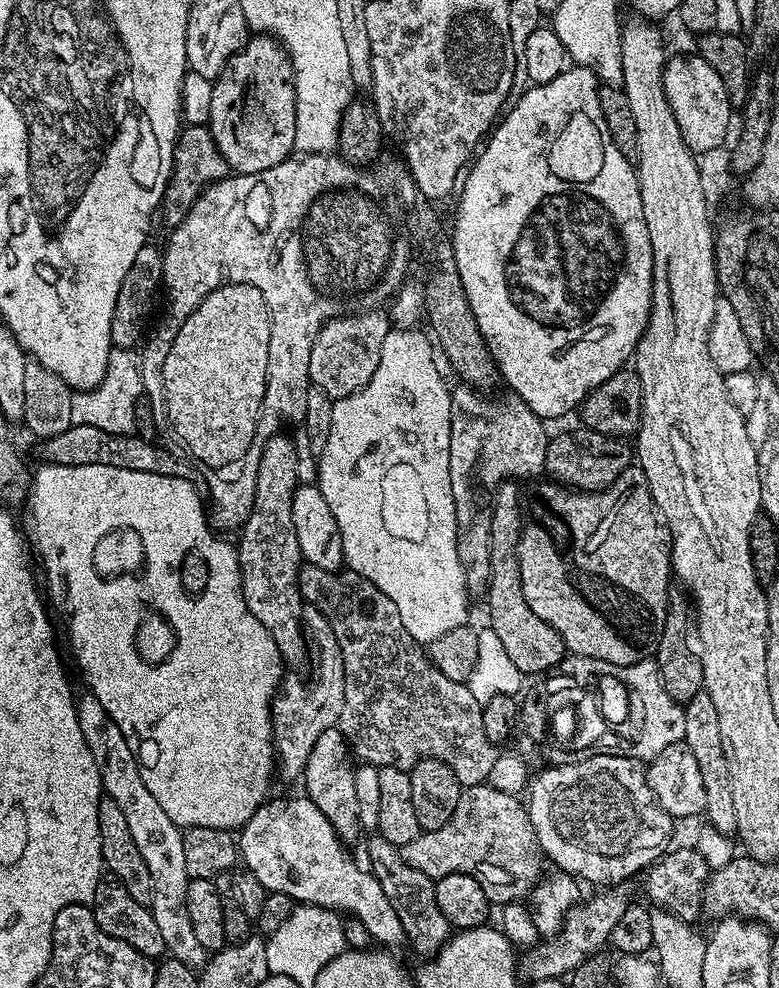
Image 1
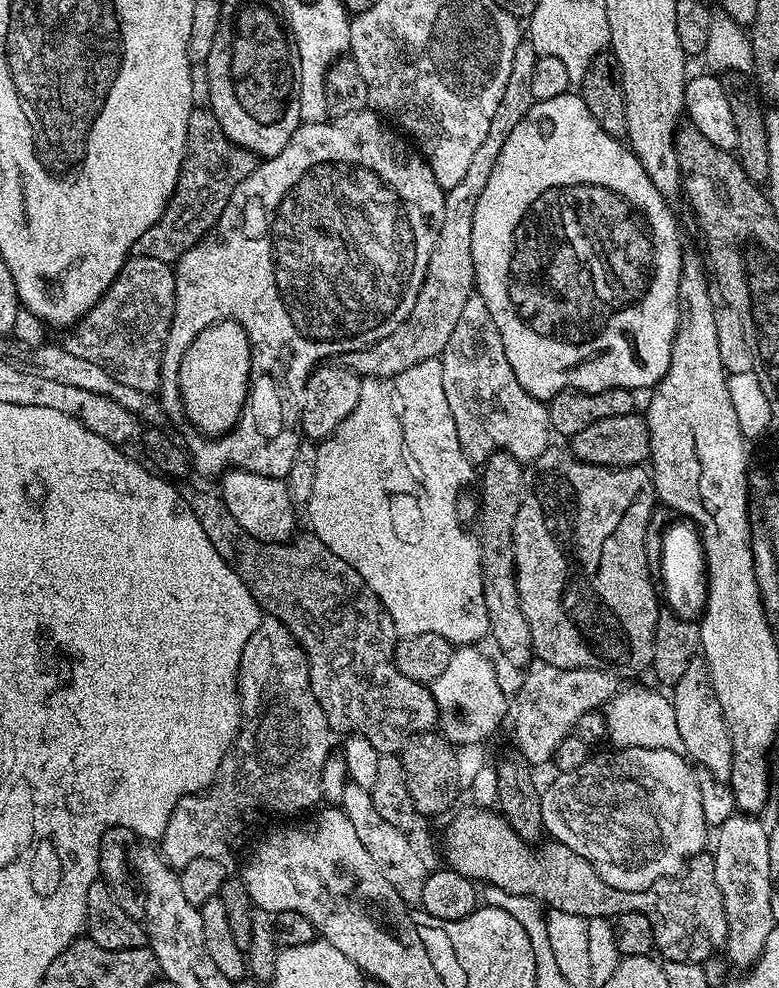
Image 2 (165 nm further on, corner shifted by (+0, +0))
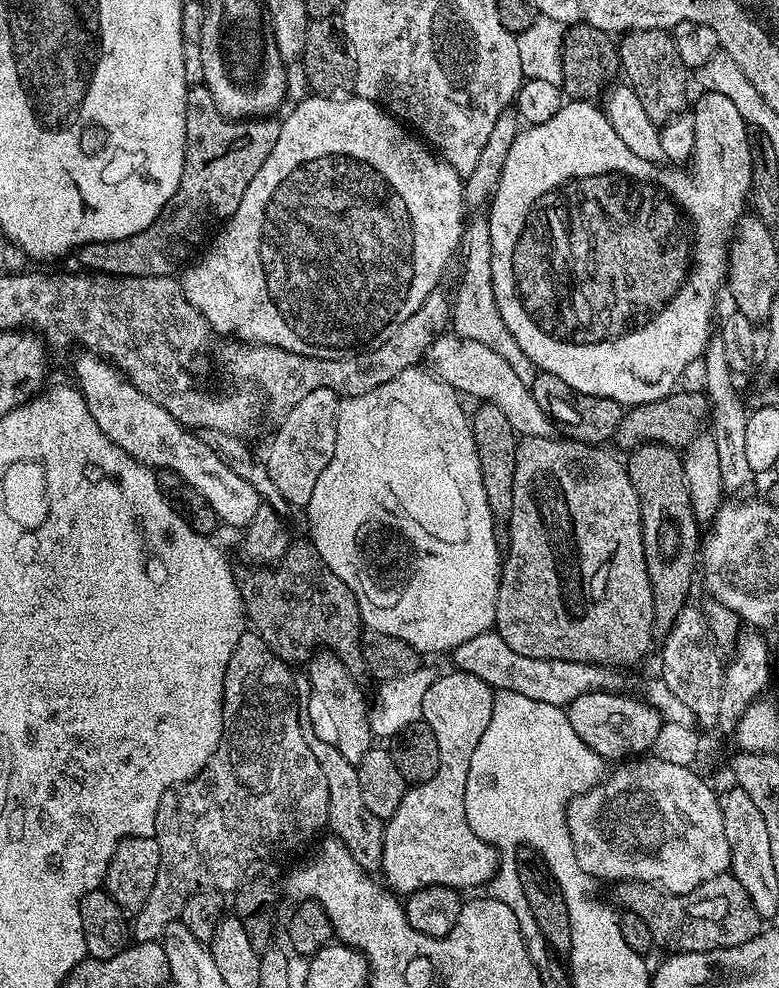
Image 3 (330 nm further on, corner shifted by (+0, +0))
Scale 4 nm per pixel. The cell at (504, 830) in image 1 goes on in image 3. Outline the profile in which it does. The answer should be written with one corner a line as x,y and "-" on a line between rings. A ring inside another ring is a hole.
731,874
715,876
681,896
647,884
637,884
634,880
617,883
615,888
615,903
625,912
638,914
642,922
650,926
653,945
657,949
665,948
663,951
668,954
737,948
742,942
750,942
750,938
762,930
762,917
754,910
750,894
742,890
742,882

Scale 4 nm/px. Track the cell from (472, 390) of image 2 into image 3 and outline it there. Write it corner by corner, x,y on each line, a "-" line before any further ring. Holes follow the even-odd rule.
476,214
467,221
462,241
462,256
464,252
464,269
460,272
460,281
456,284
456,297
451,297
452,315
450,328
461,340
482,342
494,350
494,354
506,358
510,366
514,366
514,374
522,378
522,382
531,385
538,371
535,364
514,342
514,334
506,330
506,322
502,322
502,314
498,310
498,302
494,298
494,276
492,274
492,251
490,250
490,226
487,215

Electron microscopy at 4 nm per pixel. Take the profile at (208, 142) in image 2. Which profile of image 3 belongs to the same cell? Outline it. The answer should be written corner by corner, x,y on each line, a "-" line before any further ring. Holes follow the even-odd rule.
203,82
189,87
184,117
186,144
182,182
178,182
178,190
170,202
166,202
162,214
158,214
146,230
130,234
130,238
83,244
78,249
80,264
84,267
81,269
108,278
179,273
185,267
184,259
208,235
213,235
212,228
219,229
232,217
234,210
238,210
246,186
254,174
262,170
262,162
270,158
270,150
274,150
280,133
280,120
276,118
229,120
220,113
218,106
214,106
214,98

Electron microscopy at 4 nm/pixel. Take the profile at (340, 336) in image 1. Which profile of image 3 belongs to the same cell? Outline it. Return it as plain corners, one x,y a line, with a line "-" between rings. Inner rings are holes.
319,388
310,390
298,406
283,413
280,429
272,436
272,445
268,448
266,463
270,482
278,490
285,505
307,509
310,494
314,494
314,485
322,470
326,470
326,462
334,458
334,442
336,441
336,415
340,409
341,397
334,390

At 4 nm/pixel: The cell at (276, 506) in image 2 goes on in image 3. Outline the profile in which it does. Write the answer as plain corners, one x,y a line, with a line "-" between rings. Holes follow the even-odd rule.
95,353
79,354
74,364
77,385
91,417
111,441
149,468
181,476
194,486
194,490
198,490
198,494
202,494
202,498
206,498
206,502
210,502
210,506
214,506
217,521
224,523
225,520
238,530
251,522
262,501
250,482
238,478
238,474
234,474
234,470
230,470
230,466
226,466
226,462
222,462
222,458
218,458
218,454
214,454
214,450
210,450
195,431
166,414
158,402
146,398
108,361

